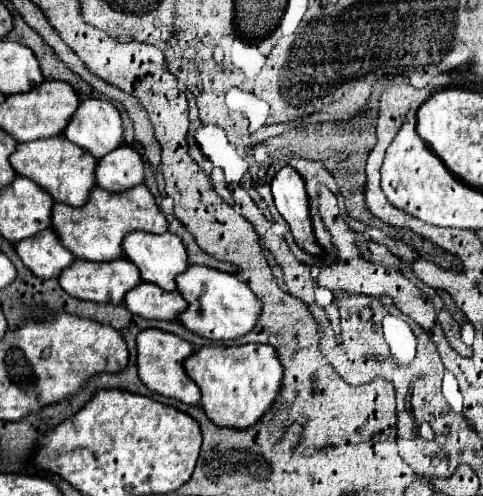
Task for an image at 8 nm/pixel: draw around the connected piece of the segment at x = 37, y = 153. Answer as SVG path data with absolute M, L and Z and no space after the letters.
M63 136L25 144L17 142L17 148L11 154L9 162L19 176L31 178L39 186L43 186L43 190L47 190L55 198L55 202L63 202L69 206L83 206L89 200L89 194L95 186L93 172L97 166L97 158L93 158L91 154L87 154L87 150L75 146Z

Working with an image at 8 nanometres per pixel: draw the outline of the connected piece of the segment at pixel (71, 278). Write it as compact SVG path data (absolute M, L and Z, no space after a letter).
M75 258L75 264L67 266L67 270L63 270L63 274L59 274L57 280L67 294L79 300L91 300L99 304L121 304L125 294L141 282L141 276L139 270L125 258L115 258L109 262L91 262L91 260Z

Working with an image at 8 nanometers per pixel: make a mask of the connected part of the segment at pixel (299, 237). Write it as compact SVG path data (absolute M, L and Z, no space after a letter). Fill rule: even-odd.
M283 166L271 180L275 208L287 220L295 242L313 256L323 256L323 248L317 244L313 224L309 216L309 196L303 178L291 168Z

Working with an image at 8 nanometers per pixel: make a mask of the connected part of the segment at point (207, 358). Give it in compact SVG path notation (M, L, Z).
M267 344L243 346L203 346L193 352L185 362L185 372L201 390L201 408L217 426L245 430L261 420L261 416L275 402L283 368L277 352Z

